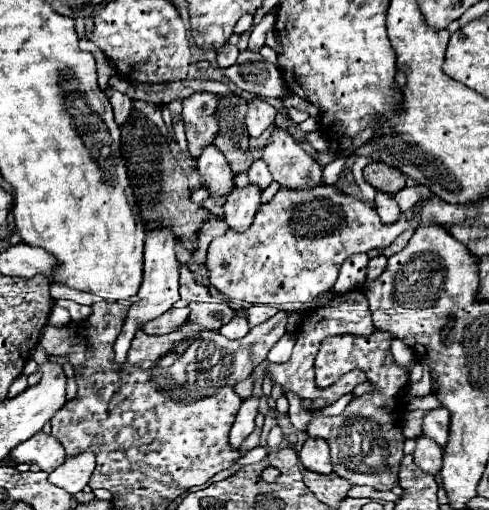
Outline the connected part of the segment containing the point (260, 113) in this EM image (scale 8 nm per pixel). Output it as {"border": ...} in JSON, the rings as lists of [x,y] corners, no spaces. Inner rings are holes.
{"border":[[[251,99],[249,101],[249,109],[245,115],[245,125],[251,137],[259,137],[273,121],[275,121],[275,107],[269,105],[263,99]]]}

